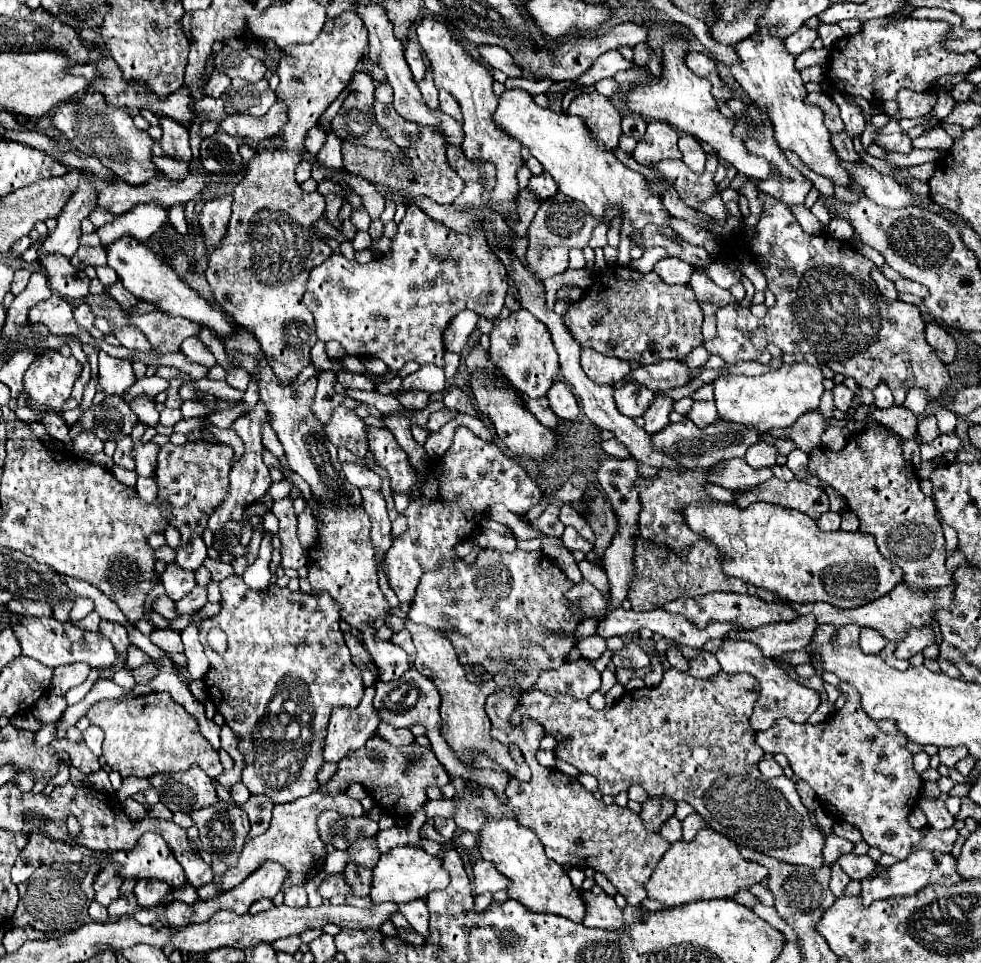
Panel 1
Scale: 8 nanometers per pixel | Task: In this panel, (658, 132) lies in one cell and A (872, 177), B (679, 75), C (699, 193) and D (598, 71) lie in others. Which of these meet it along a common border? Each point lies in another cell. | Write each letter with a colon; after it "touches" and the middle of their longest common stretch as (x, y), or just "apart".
A: apart
B: touches (666, 122)
C: touches (666, 159)
D: apart

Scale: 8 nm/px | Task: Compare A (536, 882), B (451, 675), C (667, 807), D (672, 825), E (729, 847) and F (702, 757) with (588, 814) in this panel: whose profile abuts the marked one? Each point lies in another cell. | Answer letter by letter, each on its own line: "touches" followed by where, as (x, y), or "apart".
A: touches (532, 830)
B: touches (490, 722)
C: touches (646, 826)
D: touches (664, 837)
E: touches (654, 869)
F: touches (524, 717)

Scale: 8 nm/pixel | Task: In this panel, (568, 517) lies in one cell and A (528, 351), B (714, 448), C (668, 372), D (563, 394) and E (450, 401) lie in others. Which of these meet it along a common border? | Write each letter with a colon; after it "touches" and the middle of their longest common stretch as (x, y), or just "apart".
A: apart
B: apart
C: apart
D: apart
E: apart

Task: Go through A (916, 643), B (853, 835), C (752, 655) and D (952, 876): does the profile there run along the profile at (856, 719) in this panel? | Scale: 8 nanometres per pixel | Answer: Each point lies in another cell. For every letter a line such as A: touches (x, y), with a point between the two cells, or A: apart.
A: apart
B: touches (852, 826)
C: touches (781, 718)
D: touches (925, 850)

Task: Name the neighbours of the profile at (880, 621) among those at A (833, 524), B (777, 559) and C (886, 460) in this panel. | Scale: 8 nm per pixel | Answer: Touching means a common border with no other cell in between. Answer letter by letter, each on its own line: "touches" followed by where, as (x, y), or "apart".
A: apart
B: touches (846, 608)
C: touches (925, 589)

